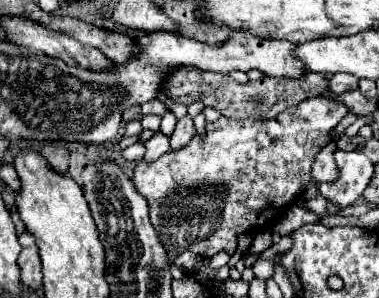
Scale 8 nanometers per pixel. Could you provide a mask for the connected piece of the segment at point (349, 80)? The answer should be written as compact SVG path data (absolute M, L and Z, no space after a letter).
M336 73L336 75L330 77L330 91L334 95L340 95L340 93L346 93L346 91L352 91L352 89L358 89L358 77L356 75Z

